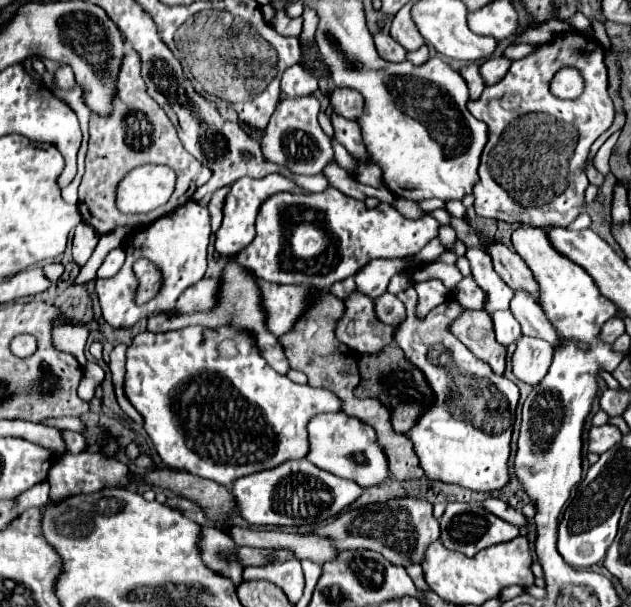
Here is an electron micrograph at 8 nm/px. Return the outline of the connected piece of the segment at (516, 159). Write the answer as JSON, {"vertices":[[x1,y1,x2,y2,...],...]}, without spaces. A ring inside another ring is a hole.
{"vertices":[[573,31,561,33,555,35,553,41,539,45,531,55,513,61,499,83,487,87,477,101,467,103,469,113,487,123,489,131,479,165,479,183,473,187,475,211,479,217,533,227,567,227,583,211,583,197,585,189,589,187,583,163,587,159,589,145,613,123,613,103,607,95,607,67,603,59,605,49,597,39],[565,67,577,69,583,77,585,87,577,99,559,99,549,91,555,73]]}

